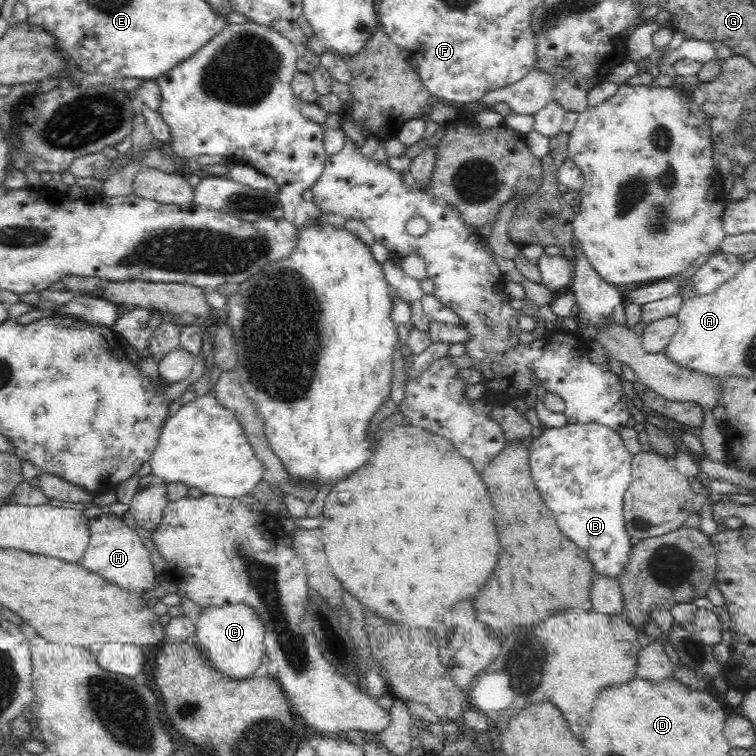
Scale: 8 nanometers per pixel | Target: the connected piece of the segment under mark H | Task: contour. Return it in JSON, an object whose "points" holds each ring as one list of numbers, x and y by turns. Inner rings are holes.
{"points":[[109,512,89,519,88,537,90,540,88,540,81,565,124,590,149,591,157,586,155,583,158,574,154,572,149,561,148,549,136,534,136,530,130,529,122,519]]}

